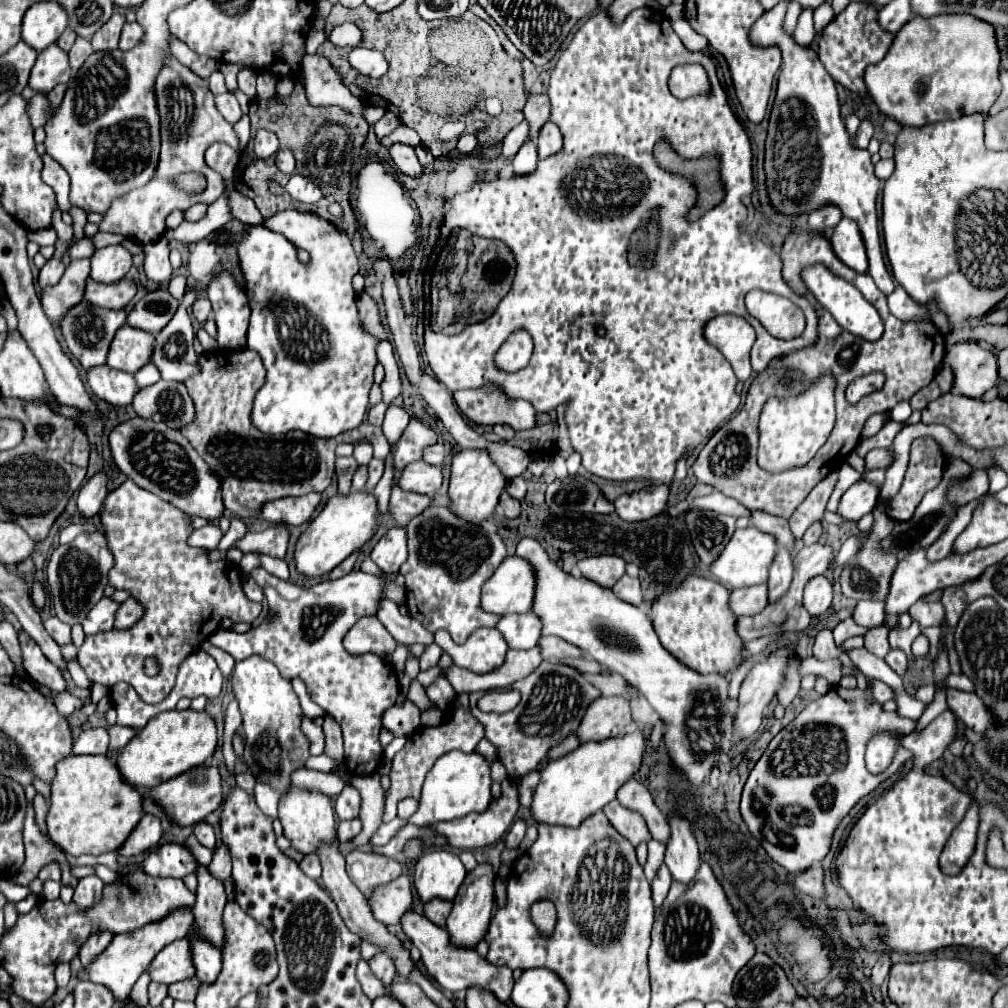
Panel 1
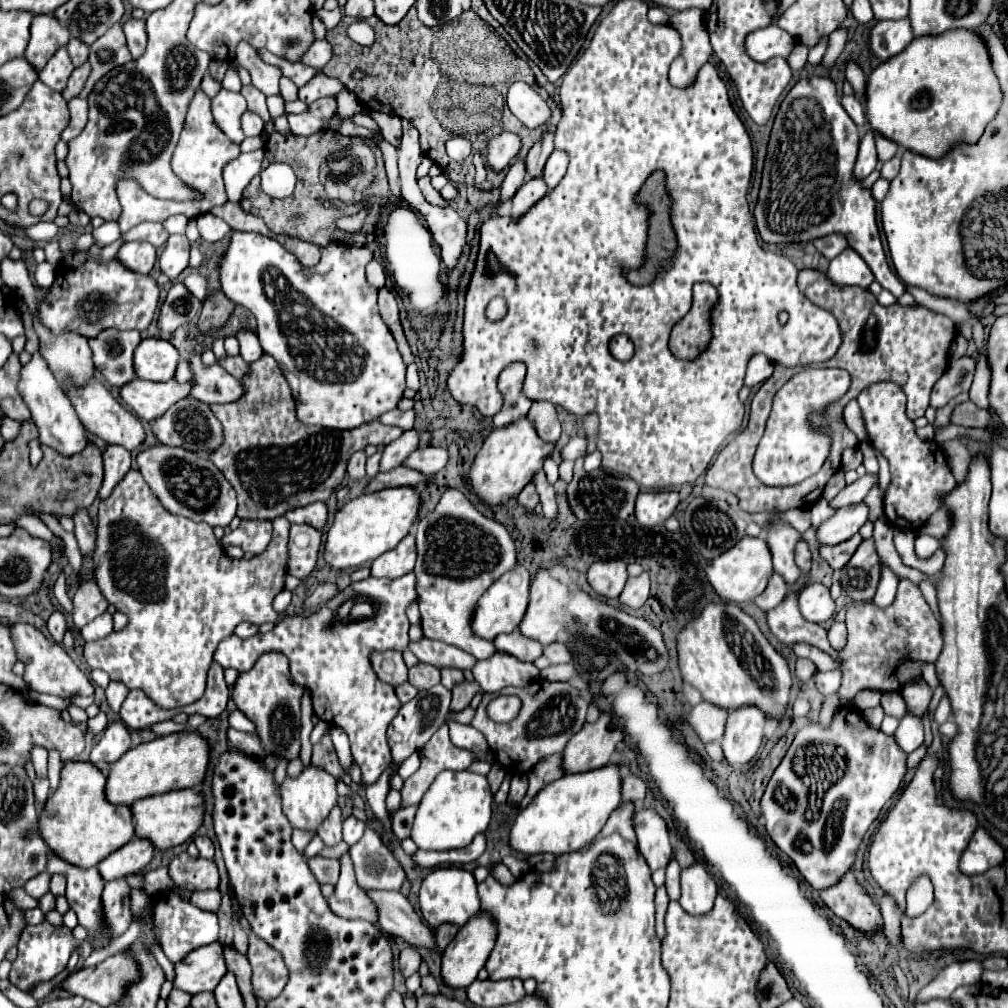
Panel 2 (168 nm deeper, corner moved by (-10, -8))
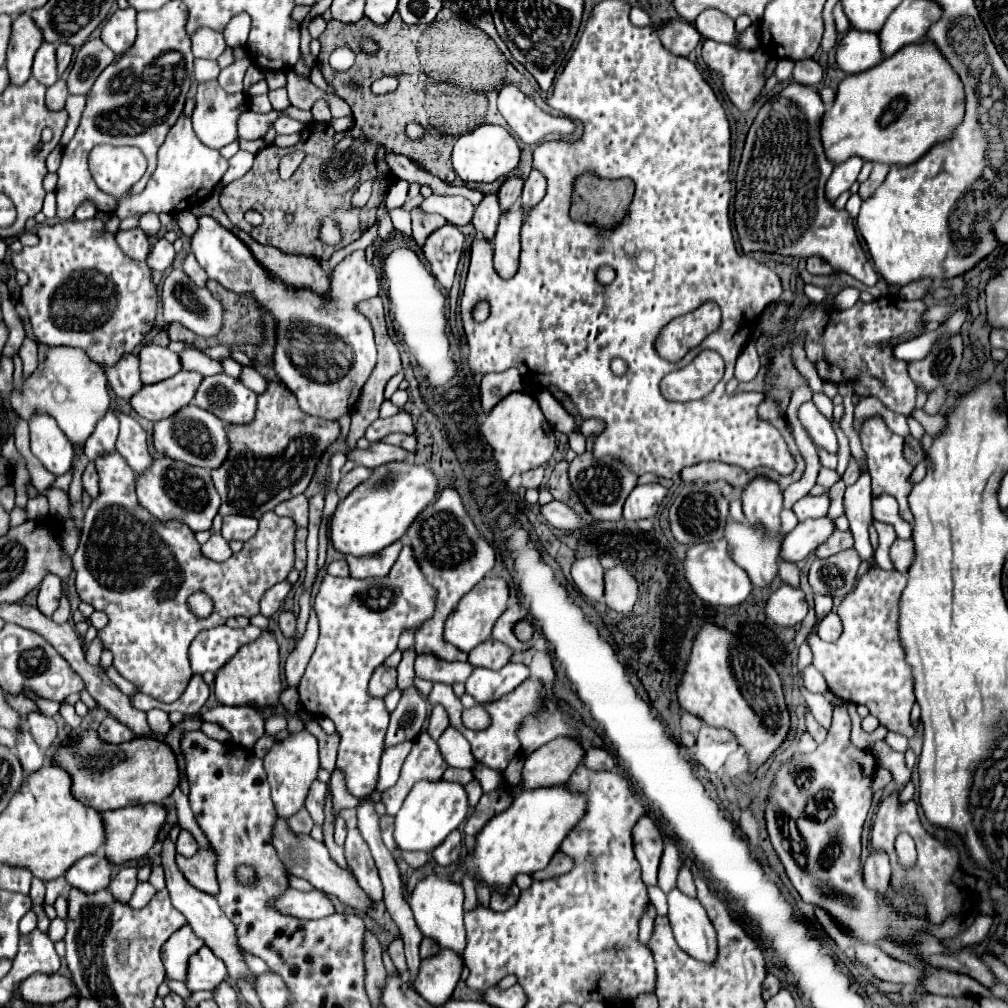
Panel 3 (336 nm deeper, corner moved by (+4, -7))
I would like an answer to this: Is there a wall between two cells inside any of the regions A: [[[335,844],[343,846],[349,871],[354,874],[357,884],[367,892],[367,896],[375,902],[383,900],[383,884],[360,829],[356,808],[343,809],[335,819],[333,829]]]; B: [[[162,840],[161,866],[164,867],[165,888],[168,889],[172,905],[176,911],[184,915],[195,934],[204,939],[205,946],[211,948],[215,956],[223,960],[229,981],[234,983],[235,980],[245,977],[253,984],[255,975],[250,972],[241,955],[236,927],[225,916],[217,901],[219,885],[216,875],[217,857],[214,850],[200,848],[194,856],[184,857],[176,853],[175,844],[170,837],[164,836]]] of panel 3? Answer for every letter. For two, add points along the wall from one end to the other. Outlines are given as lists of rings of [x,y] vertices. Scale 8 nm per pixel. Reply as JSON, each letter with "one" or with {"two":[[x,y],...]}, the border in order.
{"A":{"two":[[338,815],[343,819],[346,827],[343,845]]},"B":{"two":[[176,853],[174,857],[175,866],[184,877],[197,889],[215,896]]}}

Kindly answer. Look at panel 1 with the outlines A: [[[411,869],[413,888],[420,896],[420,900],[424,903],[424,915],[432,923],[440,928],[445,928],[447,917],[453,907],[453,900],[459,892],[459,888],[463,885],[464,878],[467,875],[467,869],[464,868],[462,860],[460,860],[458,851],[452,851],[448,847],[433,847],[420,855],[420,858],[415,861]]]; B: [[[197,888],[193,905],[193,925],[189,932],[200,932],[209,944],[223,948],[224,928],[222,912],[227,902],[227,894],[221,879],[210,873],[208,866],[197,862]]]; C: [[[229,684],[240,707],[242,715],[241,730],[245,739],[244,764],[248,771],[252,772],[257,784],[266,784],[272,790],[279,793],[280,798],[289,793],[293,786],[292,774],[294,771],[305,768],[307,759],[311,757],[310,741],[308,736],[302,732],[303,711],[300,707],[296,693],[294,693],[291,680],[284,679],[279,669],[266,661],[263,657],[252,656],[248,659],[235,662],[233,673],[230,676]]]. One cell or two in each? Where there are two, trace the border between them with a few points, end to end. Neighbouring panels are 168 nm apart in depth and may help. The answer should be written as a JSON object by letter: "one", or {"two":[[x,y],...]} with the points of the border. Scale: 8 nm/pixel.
{"A":{"two":[[452,901],[434,897],[424,903]]},"B":"one","C":"one"}

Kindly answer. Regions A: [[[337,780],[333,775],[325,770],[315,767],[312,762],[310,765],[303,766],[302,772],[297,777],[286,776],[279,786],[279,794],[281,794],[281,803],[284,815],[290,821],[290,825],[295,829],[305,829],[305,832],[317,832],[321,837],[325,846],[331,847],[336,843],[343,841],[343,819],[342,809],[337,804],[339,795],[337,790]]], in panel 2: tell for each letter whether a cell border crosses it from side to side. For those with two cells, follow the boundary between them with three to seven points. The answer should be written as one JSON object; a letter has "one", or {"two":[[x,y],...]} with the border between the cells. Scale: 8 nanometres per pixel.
{"A":{"two":[[336,803],[317,827],[317,831]]}}

